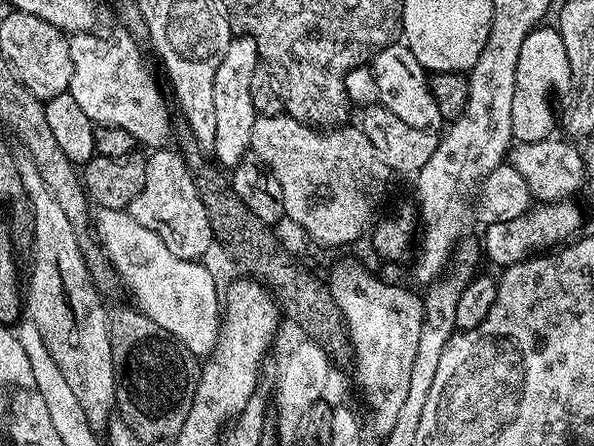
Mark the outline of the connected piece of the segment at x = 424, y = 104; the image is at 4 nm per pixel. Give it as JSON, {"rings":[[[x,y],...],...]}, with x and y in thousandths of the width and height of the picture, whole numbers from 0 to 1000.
{"rings":[[[680,94],[648,99],[623,135],[626,177],[633,184],[633,220],[657,256],[670,256],[684,283],[734,291],[744,278],[737,233],[721,191],[722,164]]]}

